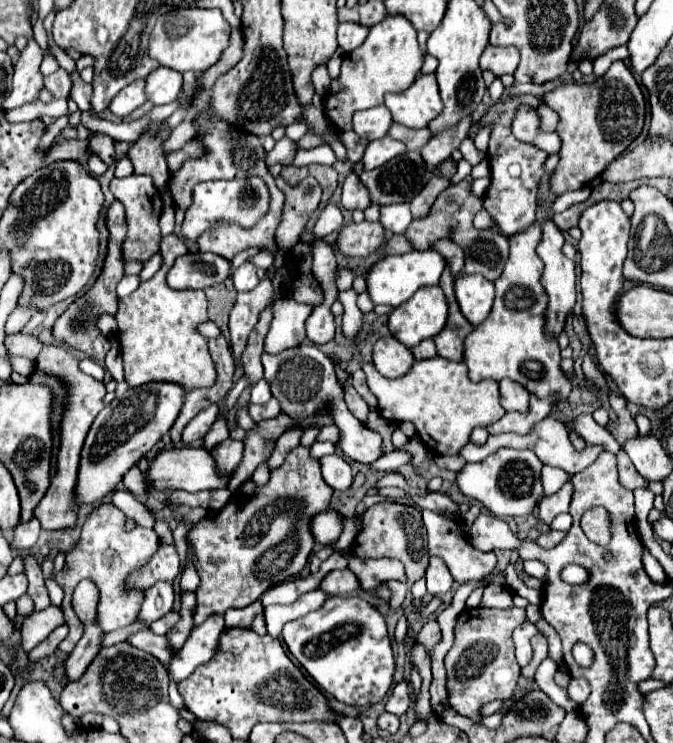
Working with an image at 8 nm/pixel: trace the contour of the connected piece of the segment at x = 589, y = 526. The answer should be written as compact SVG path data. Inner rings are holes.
M603 507L586 511L581 518L581 527L589 540L605 546L611 538L611 522L608 512Z

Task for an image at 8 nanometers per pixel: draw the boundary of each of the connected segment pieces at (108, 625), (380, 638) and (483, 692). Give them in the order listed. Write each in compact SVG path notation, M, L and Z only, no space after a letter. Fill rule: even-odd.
M103 502L93 512L89 512L85 518L85 524L81 528L81 538L79 538L77 546L71 552L67 552L65 566L55 576L57 584L65 590L65 598L63 598L61 606L65 610L65 624L69 626L67 638L59 644L61 652L71 652L85 632L85 624L79 620L79 616L75 614L73 604L71 604L75 586L85 578L95 582L95 586L99 588L99 606L97 606L95 624L103 632L125 628L135 622L135 616L143 602L143 590L127 586L127 580L135 570L143 568L151 560L151 556L157 552L159 536L155 534L155 530L141 528L141 526L127 530L125 522L127 522L127 516L119 508L115 508L111 502Z
M329 596L319 610L287 622L283 626L283 640L317 686L343 704L377 704L393 686L395 658L385 618L363 598Z
M465 608L455 622L455 642L445 656L447 670L447 704L463 716L481 722L479 708L493 700L509 700L517 686L519 664L515 662L515 648L511 632L525 622L525 608L487 610Z

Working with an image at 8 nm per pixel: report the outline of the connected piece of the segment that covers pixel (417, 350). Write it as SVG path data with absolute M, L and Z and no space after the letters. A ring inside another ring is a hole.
M427 338L427 340L419 342L419 344L415 346L415 348L411 348L411 352L413 352L415 360L423 360L423 358L433 358L433 356L437 354L437 350L435 350L435 344L433 344L433 340L431 340L431 338Z

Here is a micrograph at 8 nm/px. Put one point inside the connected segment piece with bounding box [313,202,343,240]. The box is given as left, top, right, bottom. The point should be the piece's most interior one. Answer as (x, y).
(330, 219)

